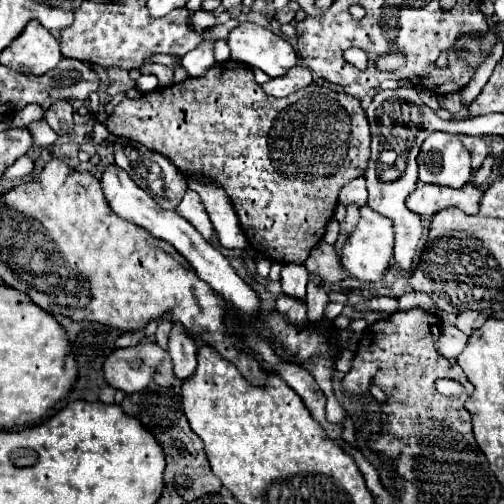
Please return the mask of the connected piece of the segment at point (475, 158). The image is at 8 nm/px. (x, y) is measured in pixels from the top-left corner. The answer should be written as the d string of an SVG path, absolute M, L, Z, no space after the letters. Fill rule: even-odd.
M460 135L460 141L472 155L472 169L478 169L488 157L488 143L484 141L484 137L474 137L474 135Z

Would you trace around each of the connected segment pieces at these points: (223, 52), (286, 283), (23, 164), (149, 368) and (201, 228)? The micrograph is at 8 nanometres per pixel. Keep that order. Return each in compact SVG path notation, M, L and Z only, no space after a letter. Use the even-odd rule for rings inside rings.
M218 40L214 47L214 56L217 63L222 64L230 59L230 49L226 41Z
M288 263L282 267L282 277L280 277L280 283L282 283L282 291L290 297L296 297L296 299L304 299L306 297L306 287L308 287L308 279L310 279L310 273L304 265L294 265L294 263Z
M24 155L24 157L20 157L12 167L8 167L4 173L2 173L3 178L10 179L18 179L24 177L24 175L28 175L30 171L32 171L32 159L28 157L28 155Z
M140 341L136 347L112 351L104 363L104 377L114 389L136 393L154 381L156 367L164 357L166 351L160 345Z
M188 189L176 211L178 211L186 221L190 221L206 241L210 241L210 239L214 237L212 221L210 221L210 217L208 217L208 213L196 191L190 191L190 189Z

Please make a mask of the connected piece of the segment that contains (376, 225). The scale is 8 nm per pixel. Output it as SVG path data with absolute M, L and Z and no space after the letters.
M368 205L360 207L360 221L356 229L350 233L348 241L342 249L342 267L356 279L366 283L378 283L384 279L386 269L392 259L392 247L394 247L394 225L380 213L372 211Z

